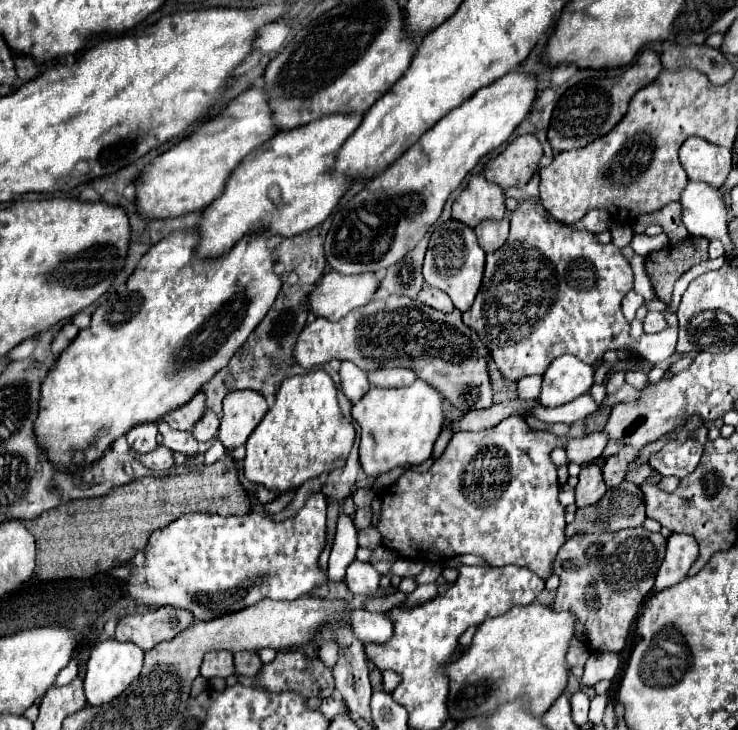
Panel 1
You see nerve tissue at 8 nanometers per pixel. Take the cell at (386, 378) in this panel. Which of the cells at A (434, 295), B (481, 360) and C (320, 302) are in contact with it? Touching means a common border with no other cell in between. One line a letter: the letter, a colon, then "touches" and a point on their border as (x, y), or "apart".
A: apart
B: touches (395, 367)
C: apart

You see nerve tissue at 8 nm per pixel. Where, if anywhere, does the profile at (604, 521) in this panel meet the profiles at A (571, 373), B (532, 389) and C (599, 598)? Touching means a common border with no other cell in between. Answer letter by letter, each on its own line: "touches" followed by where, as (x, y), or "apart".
A: apart
B: apart
C: touches (604, 532)

